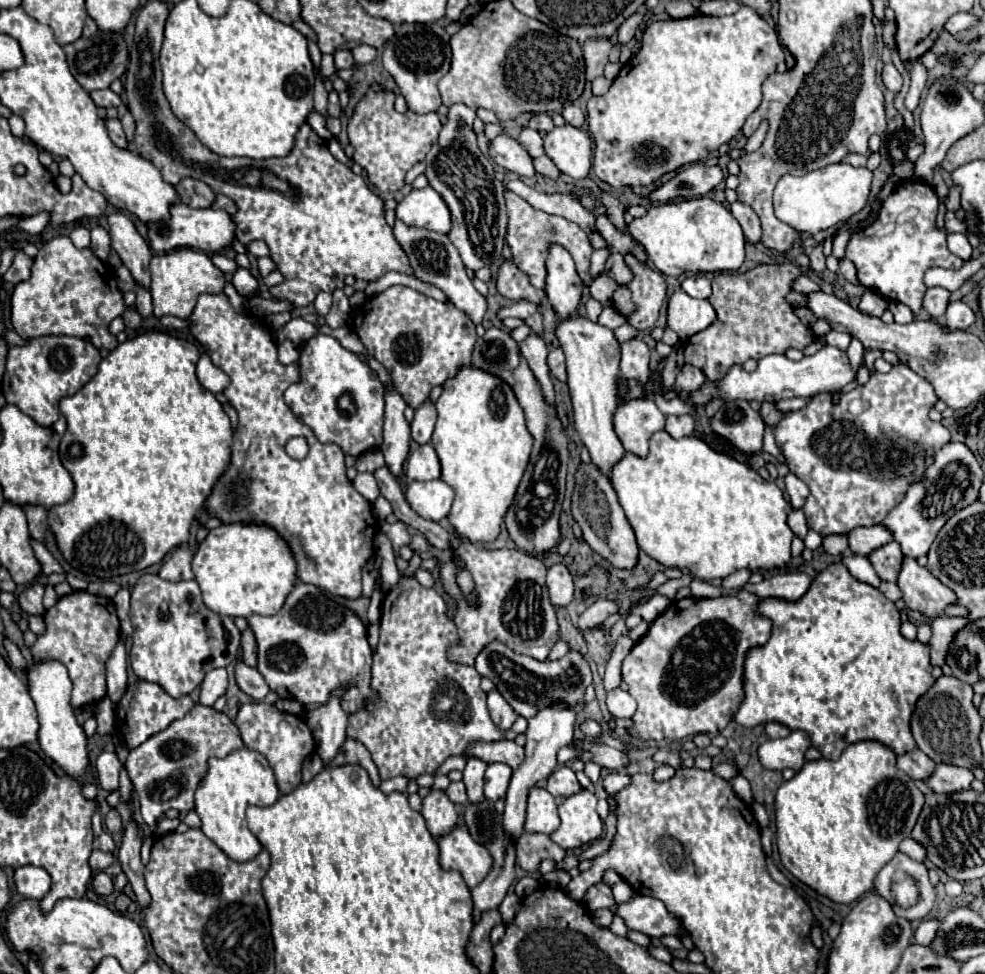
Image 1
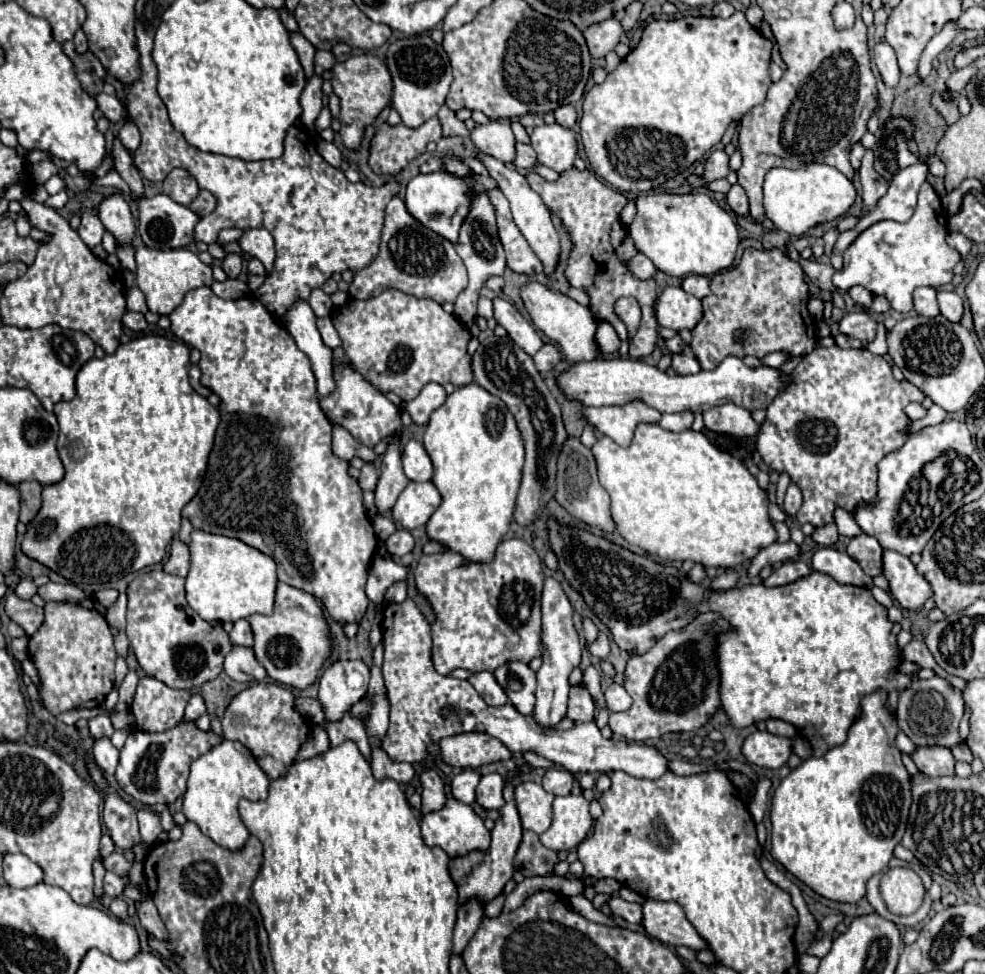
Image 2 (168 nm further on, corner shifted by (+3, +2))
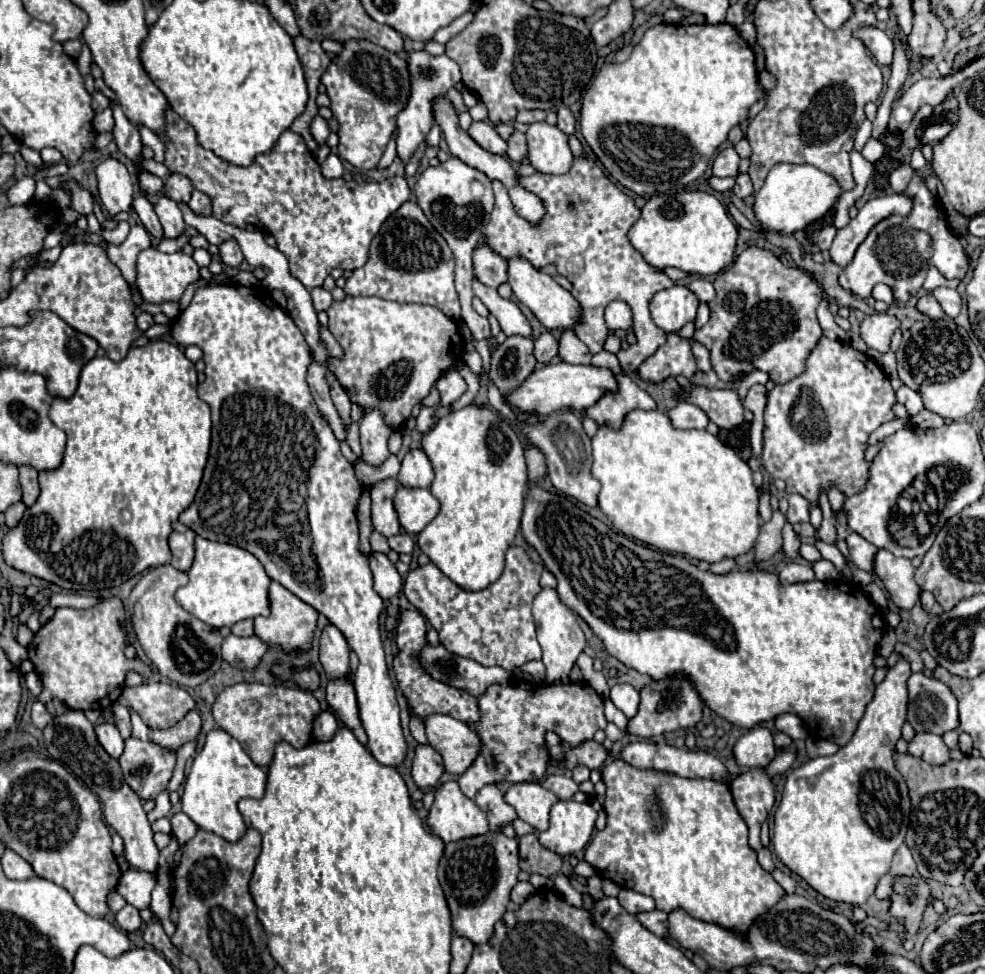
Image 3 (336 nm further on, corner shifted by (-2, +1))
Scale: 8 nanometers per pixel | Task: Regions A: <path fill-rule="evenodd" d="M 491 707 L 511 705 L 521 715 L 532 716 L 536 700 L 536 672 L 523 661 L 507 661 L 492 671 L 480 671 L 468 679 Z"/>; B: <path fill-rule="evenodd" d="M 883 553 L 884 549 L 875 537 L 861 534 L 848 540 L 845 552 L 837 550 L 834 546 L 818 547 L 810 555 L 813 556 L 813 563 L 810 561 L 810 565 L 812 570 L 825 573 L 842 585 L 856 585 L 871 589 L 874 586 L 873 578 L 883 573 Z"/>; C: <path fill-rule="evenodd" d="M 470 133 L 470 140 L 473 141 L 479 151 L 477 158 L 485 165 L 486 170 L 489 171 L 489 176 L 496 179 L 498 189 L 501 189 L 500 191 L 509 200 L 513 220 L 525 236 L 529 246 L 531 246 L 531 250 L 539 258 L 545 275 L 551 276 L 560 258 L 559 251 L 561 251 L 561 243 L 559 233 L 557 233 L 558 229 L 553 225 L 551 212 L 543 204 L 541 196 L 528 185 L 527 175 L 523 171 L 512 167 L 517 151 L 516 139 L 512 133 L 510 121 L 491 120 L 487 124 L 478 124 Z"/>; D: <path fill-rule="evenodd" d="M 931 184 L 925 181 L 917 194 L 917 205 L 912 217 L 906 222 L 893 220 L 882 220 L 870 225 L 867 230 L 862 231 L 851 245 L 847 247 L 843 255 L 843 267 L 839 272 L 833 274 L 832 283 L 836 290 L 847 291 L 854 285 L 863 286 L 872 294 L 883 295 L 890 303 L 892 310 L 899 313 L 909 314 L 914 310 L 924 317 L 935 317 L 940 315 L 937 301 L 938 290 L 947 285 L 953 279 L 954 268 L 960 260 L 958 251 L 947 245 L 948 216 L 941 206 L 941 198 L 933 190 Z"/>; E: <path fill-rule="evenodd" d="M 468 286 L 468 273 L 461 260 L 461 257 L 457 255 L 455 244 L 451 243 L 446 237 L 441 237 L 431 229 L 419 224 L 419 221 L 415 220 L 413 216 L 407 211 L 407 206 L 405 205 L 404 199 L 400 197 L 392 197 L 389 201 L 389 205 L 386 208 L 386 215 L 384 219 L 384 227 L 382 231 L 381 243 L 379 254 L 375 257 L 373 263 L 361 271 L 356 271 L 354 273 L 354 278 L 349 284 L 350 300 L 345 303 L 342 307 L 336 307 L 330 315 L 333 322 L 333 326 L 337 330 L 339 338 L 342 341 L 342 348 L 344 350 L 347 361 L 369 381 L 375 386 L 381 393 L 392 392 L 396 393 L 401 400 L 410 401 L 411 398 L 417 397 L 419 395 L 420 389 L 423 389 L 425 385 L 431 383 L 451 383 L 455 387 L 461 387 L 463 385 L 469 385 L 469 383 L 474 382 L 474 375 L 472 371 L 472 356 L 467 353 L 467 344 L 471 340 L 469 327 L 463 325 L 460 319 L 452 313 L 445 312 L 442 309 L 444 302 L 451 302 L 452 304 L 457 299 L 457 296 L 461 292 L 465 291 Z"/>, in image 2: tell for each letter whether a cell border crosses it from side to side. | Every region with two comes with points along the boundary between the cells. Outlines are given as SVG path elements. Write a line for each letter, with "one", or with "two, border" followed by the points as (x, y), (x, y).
A: two, border (492, 671), (496, 683), (502, 689), (509, 702)
B: two, border (845, 552), (858, 564), (872, 578)
C: two, border (479, 153), (492, 156), (511, 167)
D: two, border (938, 289), (929, 285), (919, 286), (912, 293), (914, 309)
E: two, border (350, 298), (369, 298), (391, 287), (398, 288), (415, 296), (428, 297), (440, 304)

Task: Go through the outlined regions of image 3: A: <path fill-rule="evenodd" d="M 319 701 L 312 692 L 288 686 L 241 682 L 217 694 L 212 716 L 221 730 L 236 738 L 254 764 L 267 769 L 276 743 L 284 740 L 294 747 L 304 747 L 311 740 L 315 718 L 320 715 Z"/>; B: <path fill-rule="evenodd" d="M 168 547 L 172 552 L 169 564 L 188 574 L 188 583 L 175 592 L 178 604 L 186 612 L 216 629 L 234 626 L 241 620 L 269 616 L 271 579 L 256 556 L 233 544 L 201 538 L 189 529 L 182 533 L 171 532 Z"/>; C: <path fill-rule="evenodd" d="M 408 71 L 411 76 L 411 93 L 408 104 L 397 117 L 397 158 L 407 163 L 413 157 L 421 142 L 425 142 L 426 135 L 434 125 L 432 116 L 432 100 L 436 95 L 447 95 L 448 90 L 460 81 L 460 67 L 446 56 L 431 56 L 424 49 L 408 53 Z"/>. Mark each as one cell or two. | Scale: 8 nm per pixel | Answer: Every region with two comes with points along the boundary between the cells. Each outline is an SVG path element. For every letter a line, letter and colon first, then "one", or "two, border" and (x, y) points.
A: one
B: two, border (196, 534), (194, 537), (193, 562), (187, 571)
C: one

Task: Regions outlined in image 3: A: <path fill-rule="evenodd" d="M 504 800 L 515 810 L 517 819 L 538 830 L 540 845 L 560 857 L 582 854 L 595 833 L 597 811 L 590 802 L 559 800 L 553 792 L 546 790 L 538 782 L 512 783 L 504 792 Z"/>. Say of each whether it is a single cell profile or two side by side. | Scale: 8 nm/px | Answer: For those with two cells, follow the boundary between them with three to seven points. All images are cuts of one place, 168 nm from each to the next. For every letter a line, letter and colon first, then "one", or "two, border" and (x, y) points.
A: two, border (559, 801), (556, 801), (551, 806), (548, 815), (548, 826), (539, 833)

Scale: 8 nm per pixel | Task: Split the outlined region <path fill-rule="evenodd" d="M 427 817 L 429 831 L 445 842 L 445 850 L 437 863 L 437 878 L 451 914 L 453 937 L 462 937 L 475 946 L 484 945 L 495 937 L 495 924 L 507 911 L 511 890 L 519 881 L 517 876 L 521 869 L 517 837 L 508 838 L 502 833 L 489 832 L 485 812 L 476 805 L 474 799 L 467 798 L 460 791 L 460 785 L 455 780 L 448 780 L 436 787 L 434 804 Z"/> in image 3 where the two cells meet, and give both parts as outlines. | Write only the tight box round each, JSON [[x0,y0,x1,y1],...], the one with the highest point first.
[[426,780,489,843],[437,831,520,946]]

